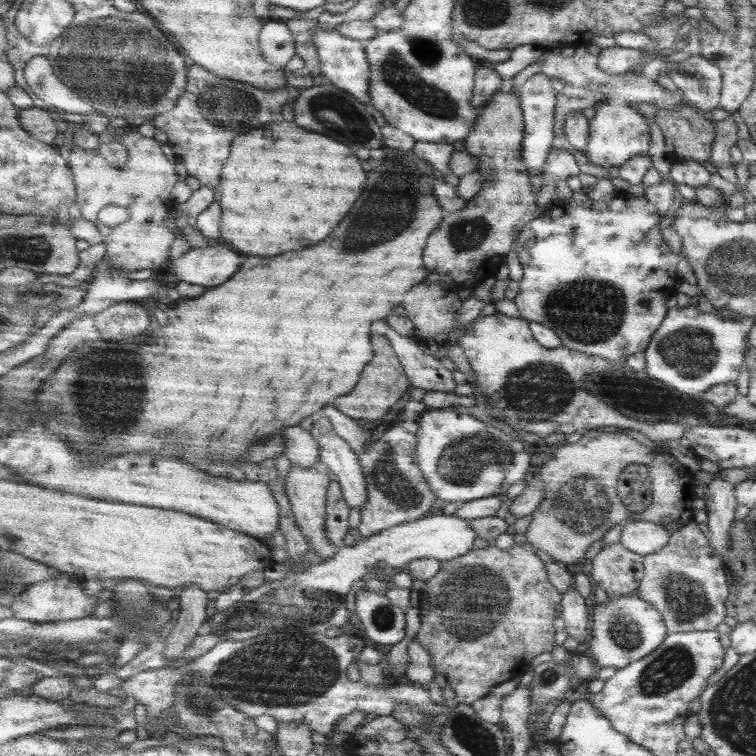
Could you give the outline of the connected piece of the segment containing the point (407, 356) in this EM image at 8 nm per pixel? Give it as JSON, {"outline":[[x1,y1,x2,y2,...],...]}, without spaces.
{"outline":[[387,330,385,334,399,360,403,362,403,368,413,384,413,388,421,388,427,394,429,392,449,392,453,394,453,390,457,388,457,382,453,380,453,370,449,370,443,360,427,348,423,348,421,344,415,342,415,338,403,336,397,330]]}

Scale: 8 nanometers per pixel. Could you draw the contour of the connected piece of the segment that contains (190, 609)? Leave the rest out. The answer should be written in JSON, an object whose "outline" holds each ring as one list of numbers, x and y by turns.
{"outline":[[189,584,177,592,181,608,175,618,175,628,167,638,165,654,171,660,179,660,183,652,197,640,203,624,209,620,207,606,213,606,209,594,199,588,199,584]]}

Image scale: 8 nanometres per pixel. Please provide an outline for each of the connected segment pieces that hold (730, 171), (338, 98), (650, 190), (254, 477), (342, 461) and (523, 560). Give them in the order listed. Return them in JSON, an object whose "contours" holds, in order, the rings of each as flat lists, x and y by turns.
{"contours":[[[727,116,725,120,721,122,715,122,715,138,713,138,713,144,711,144,711,162,715,166,715,174,719,174,723,180,731,182,731,184,737,184,737,178,735,178,735,166,731,164,729,160,729,148,731,146,737,146,737,126,735,122,731,120,731,116]],[[323,82,321,86,311,86,307,90,303,88,293,108,295,108,297,126,303,126,311,132,325,134,337,142,351,146,353,150,361,150,361,148,369,148,369,150,383,148,385,150,383,128,375,122,375,116,371,114,373,108,367,106,365,102,359,102,351,92,345,92,331,82]],[[633,102,629,104,629,108,633,108,647,124,649,130,649,148,647,148,647,156,651,158,651,166,661,174,661,178,665,178,665,182,657,184,657,186,643,186,639,188,639,194,647,198,647,202,651,202,657,212,661,214,661,218,665,216,667,208,671,206,671,198,673,198,673,190,677,188,673,182,669,182,669,172,671,172,671,160,667,160,667,146,665,146,665,138,659,130,659,126,655,124,655,112,659,110,655,104,645,104,645,102]],[[281,454,279,458,265,460,261,464,249,464,249,462,231,462,231,464,211,464,209,472,213,476,227,476,235,482,263,482,271,486,271,492,275,494,277,504,281,506,281,520,293,518,293,506,287,498,285,480,291,474,291,462]],[[319,416,311,428,313,438,321,446,321,462,329,468,343,490,343,498,347,506,359,510,367,504,367,488,365,476,359,464,359,456,353,452,351,444,339,436,333,422,329,418]],[[529,542,515,544,507,550,489,544,489,548,477,548,461,558,443,562,439,574,425,584,425,596,429,598,425,598,421,606,423,626,417,638,431,652,437,674,447,678,459,704,471,706,475,700,489,696,493,686,521,678,531,668,535,656,555,648,553,622,559,618,563,596,557,592,555,584,551,584,547,564]]]}

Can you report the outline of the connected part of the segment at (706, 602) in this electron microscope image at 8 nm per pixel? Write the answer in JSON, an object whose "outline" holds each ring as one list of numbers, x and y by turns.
{"outline":[[689,522,681,530,671,532,667,544,659,552,643,558,643,578,639,580,637,596,661,614,667,634,715,630,727,618,727,574,721,558,709,550,707,532,701,532,699,524]]}

